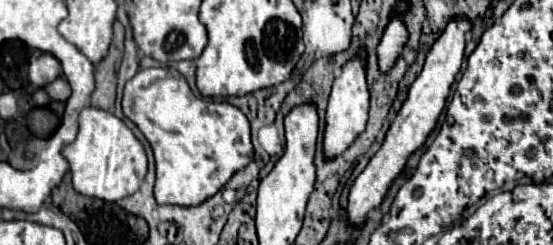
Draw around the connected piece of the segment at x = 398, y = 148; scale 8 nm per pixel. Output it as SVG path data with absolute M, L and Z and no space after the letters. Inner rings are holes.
M455 17L447 23L445 31L441 33L441 37L433 43L433 47L427 53L425 65L419 73L419 77L413 81L413 85L409 87L409 95L403 101L395 121L391 123L385 141L381 145L381 149L371 157L369 165L361 171L361 175L353 181L351 191L349 191L349 203L347 203L347 215L349 215L349 227L359 229L365 225L367 221L367 213L373 207L379 207L381 201L385 199L391 183L395 181L395 177L403 171L407 159L411 153L415 153L425 139L429 137L429 133L435 129L437 119L445 107L447 95L451 91L451 85L455 81L455 75L461 69L463 63L463 51L465 51L465 33L471 31L471 21L467 17Z

